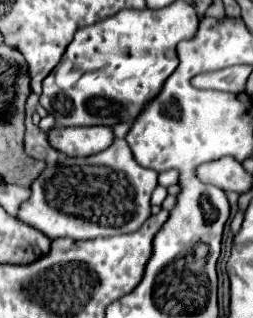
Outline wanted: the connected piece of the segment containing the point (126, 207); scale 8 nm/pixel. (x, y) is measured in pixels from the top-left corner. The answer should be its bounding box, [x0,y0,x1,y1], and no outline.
[17,139,157,241]

